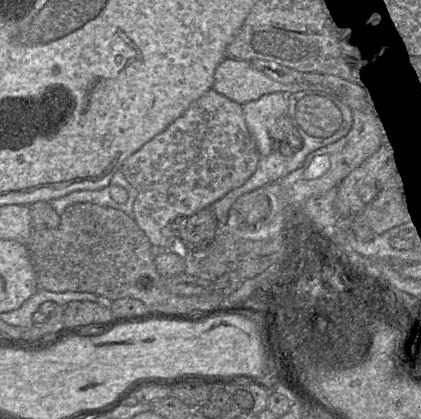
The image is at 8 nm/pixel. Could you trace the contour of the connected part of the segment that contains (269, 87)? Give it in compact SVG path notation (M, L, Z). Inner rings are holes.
M225 58L215 70L212 89L244 105L266 94L295 93L312 86L309 83L282 84L255 69L249 61Z

